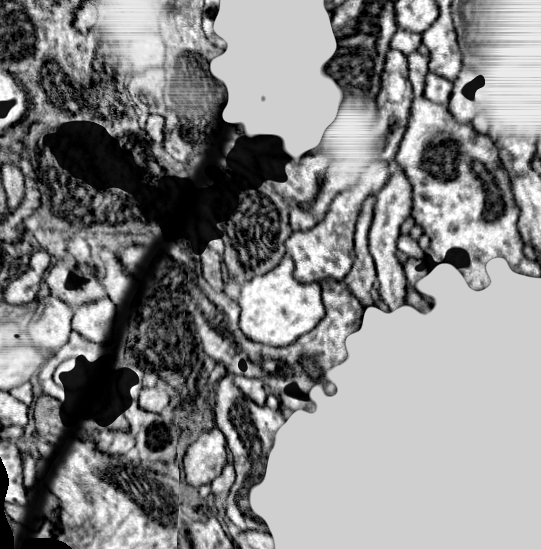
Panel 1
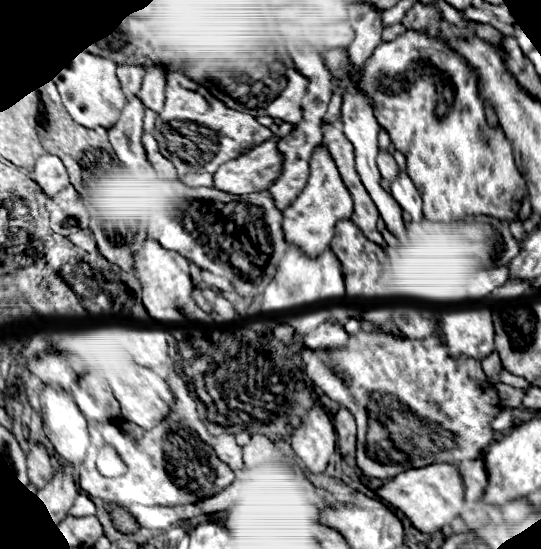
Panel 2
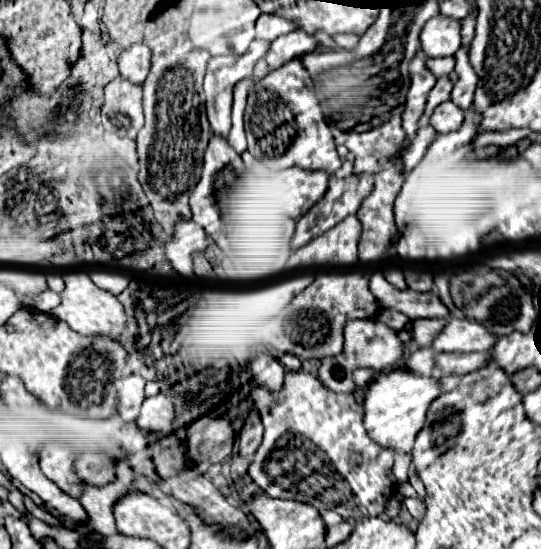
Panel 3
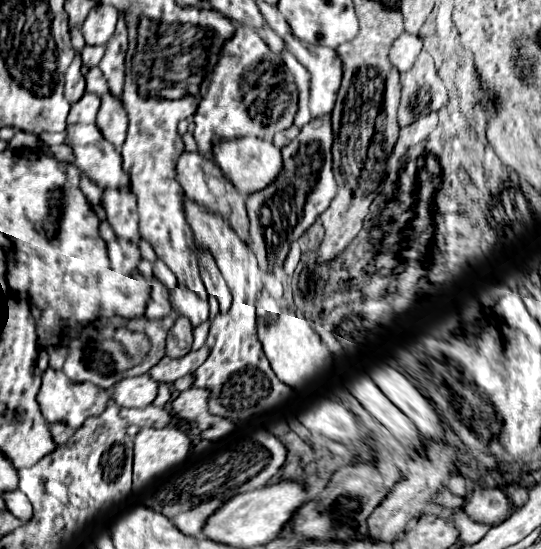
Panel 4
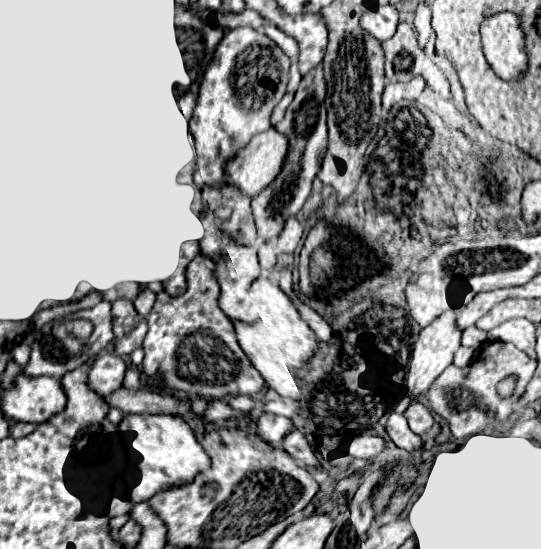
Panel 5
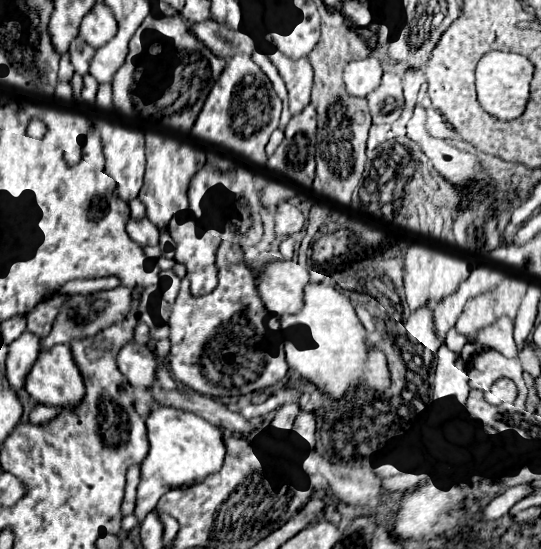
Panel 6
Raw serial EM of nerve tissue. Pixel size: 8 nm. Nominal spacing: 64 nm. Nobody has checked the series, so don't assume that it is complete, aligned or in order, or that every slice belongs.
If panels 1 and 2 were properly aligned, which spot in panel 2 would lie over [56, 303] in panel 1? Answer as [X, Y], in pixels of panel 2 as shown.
[51, 378]

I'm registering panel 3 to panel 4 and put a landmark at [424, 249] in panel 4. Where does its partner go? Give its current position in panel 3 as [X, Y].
[109, 239]

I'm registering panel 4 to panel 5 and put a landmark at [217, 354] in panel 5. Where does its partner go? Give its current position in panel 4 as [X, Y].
[253, 382]

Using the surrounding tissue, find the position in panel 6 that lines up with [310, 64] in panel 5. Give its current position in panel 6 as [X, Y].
[298, 110]

